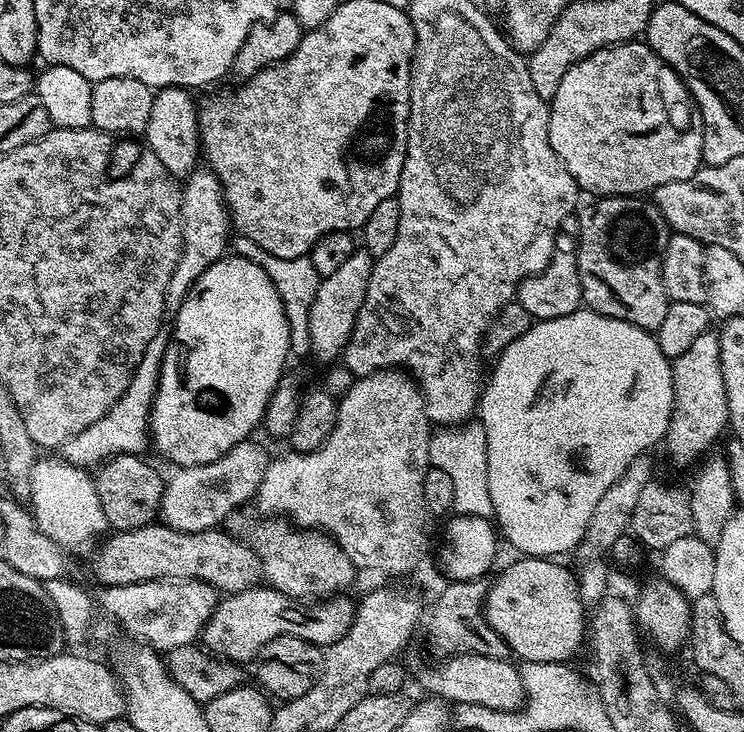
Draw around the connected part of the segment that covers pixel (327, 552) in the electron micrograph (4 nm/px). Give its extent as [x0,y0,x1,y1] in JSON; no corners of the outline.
[246,518,358,602]

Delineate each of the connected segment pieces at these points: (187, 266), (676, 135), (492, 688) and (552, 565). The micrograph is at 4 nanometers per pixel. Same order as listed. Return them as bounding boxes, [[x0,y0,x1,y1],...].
[[164,166,230,314],[548,42,704,198],[420,653,525,710],[484,556,586,664]]

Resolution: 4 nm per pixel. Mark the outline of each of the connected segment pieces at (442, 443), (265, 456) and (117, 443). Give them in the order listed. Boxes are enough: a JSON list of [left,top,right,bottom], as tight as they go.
[[429,418,492,516],[160,438,270,532],[62,330,170,470]]

